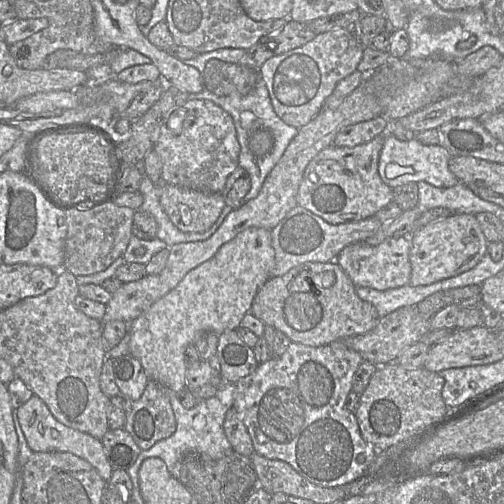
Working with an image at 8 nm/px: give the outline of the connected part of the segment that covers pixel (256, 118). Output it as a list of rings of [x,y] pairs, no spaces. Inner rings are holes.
[[[261,78],[247,95],[217,96],[204,88],[199,93],[189,94],[189,101],[193,99],[210,100],[232,117],[240,145],[239,166],[245,169],[251,178],[251,189],[244,197],[244,203],[256,198],[267,176],[298,133],[298,129],[287,125],[275,113],[266,84]]]

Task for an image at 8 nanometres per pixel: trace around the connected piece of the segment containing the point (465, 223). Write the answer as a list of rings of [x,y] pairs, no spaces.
[[[452,213],[409,235],[411,277],[409,285],[423,286],[457,276],[475,267],[488,252],[486,239],[473,214]]]

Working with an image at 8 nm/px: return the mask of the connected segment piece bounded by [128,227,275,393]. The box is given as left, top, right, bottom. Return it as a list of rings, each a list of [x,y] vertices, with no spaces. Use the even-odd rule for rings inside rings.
[[[252,227],[241,232],[211,259],[189,271],[174,289],[129,323],[130,354],[140,361],[150,380],[171,392],[183,391],[187,386],[187,347],[207,332],[220,335],[241,327],[254,297],[271,277],[274,265],[271,230]]]

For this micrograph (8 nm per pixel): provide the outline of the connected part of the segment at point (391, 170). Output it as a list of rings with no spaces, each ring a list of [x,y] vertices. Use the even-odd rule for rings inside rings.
[[[386,133],[379,157],[379,175],[382,181],[392,189],[420,181],[427,182],[435,187],[448,188],[459,182],[449,169],[451,158],[452,155],[442,144],[424,145],[416,138],[401,141],[393,135]]]

